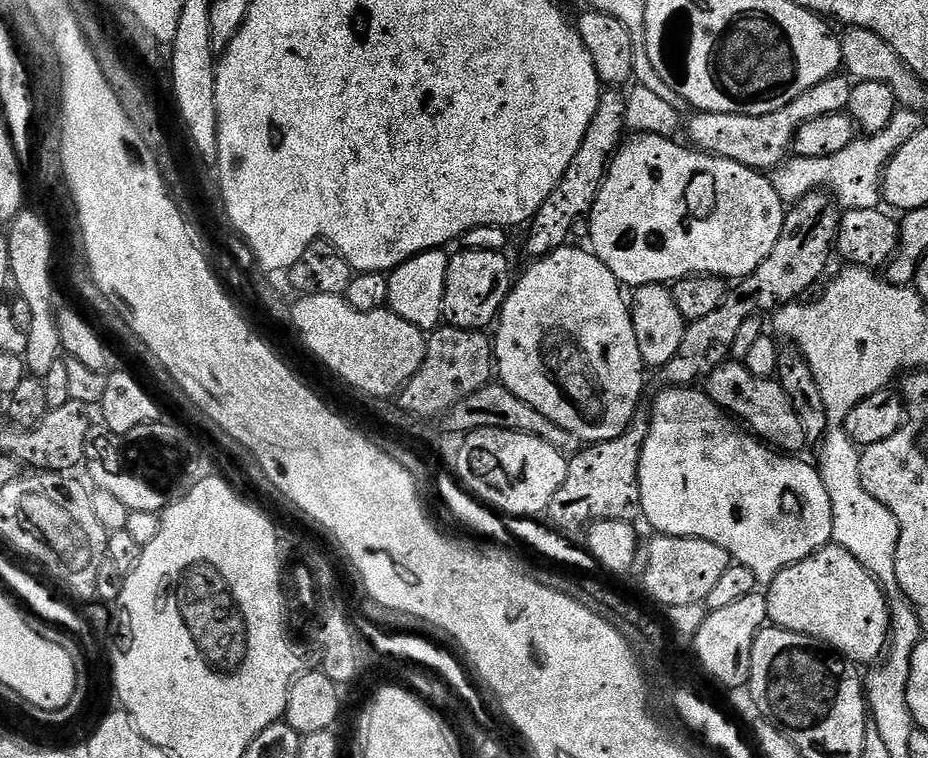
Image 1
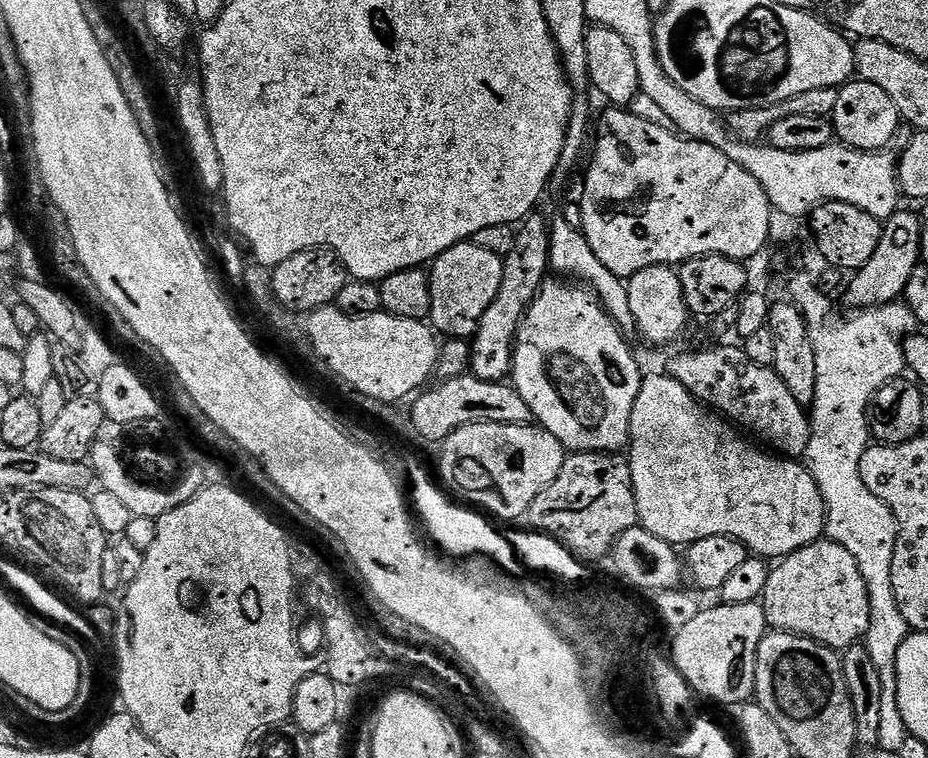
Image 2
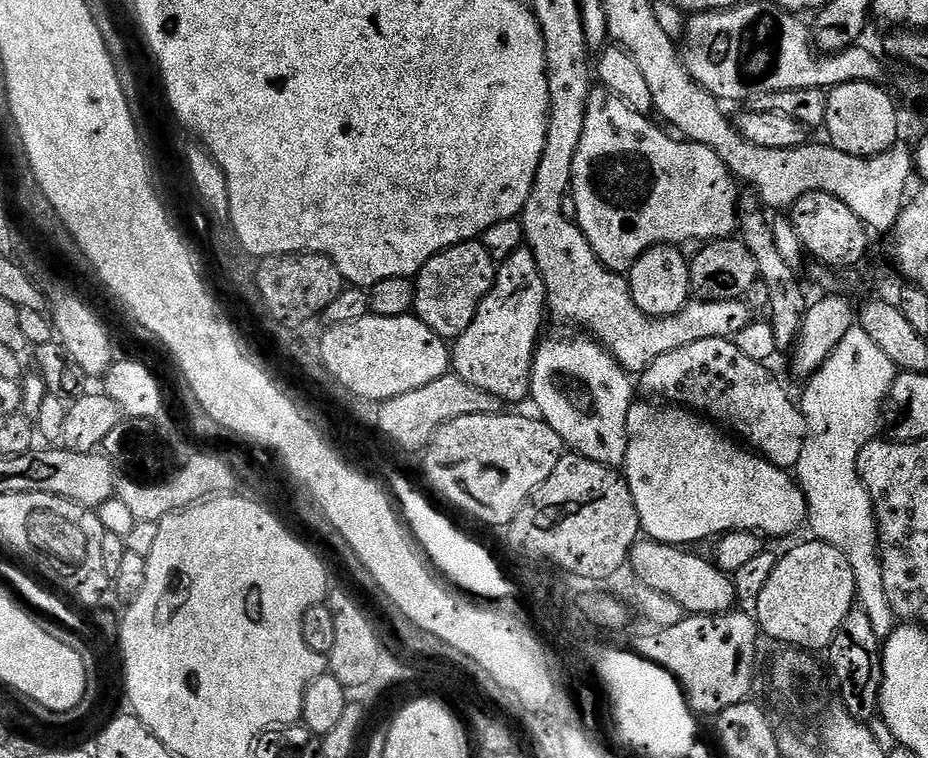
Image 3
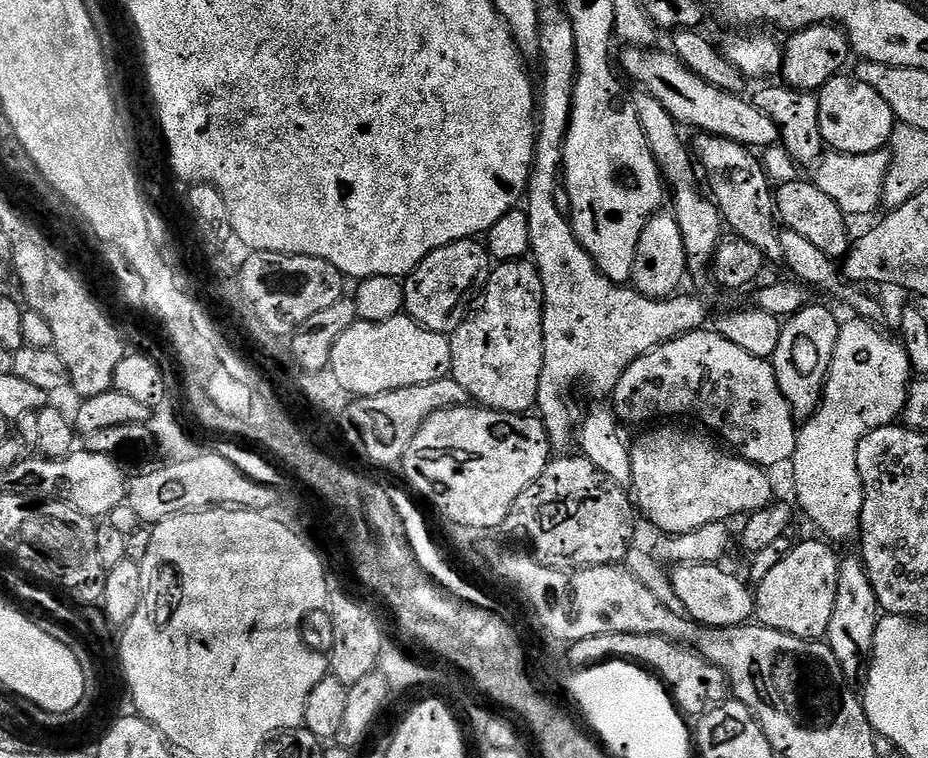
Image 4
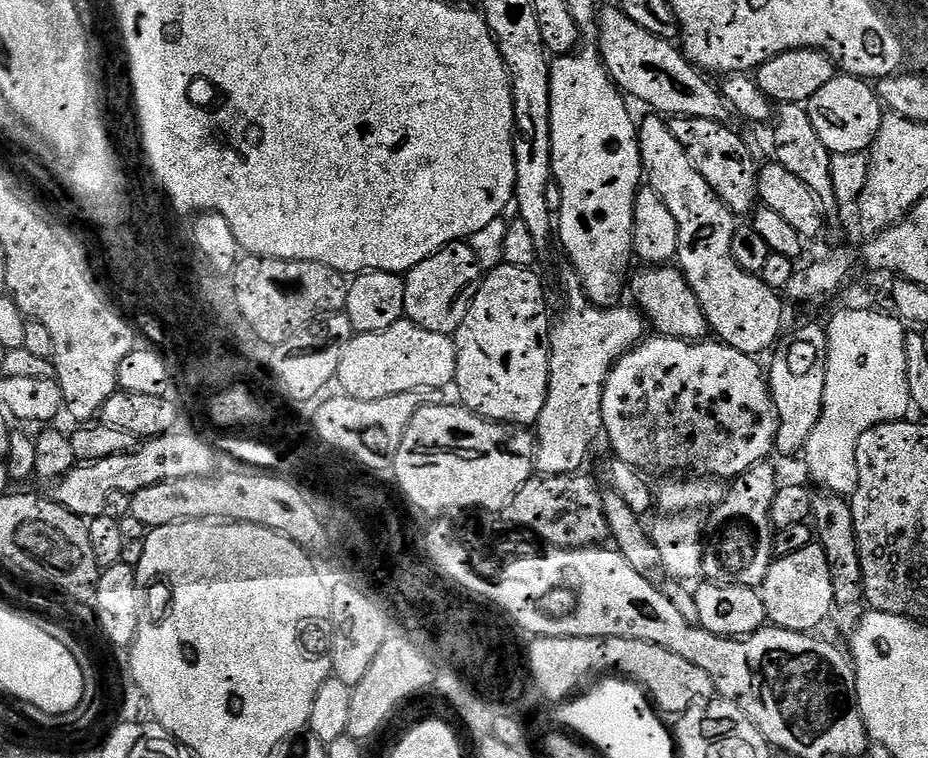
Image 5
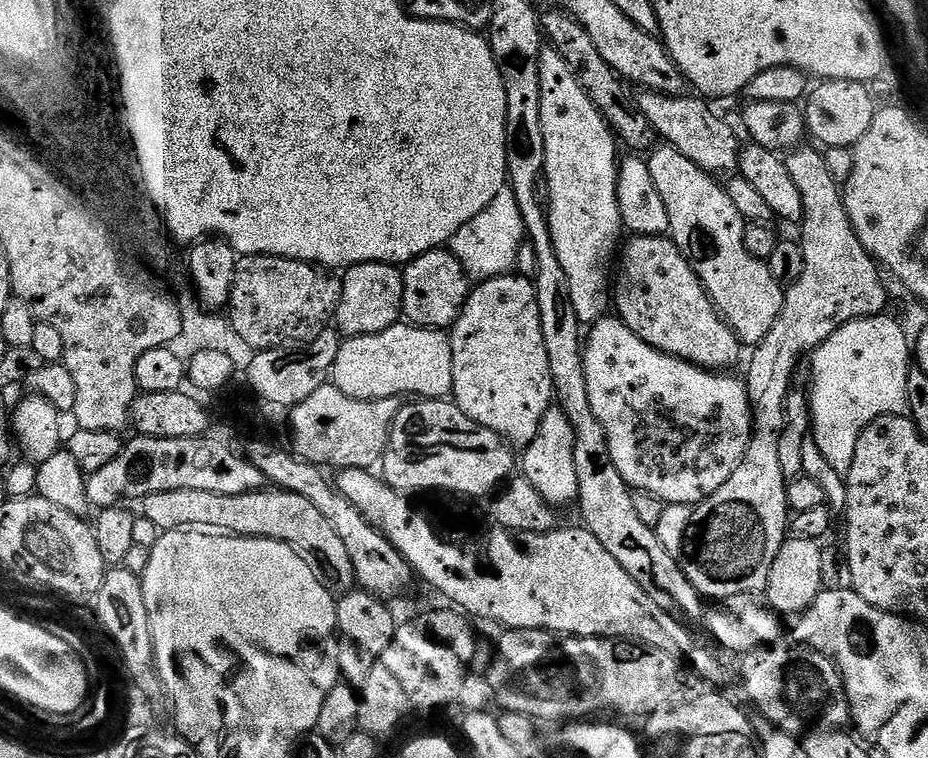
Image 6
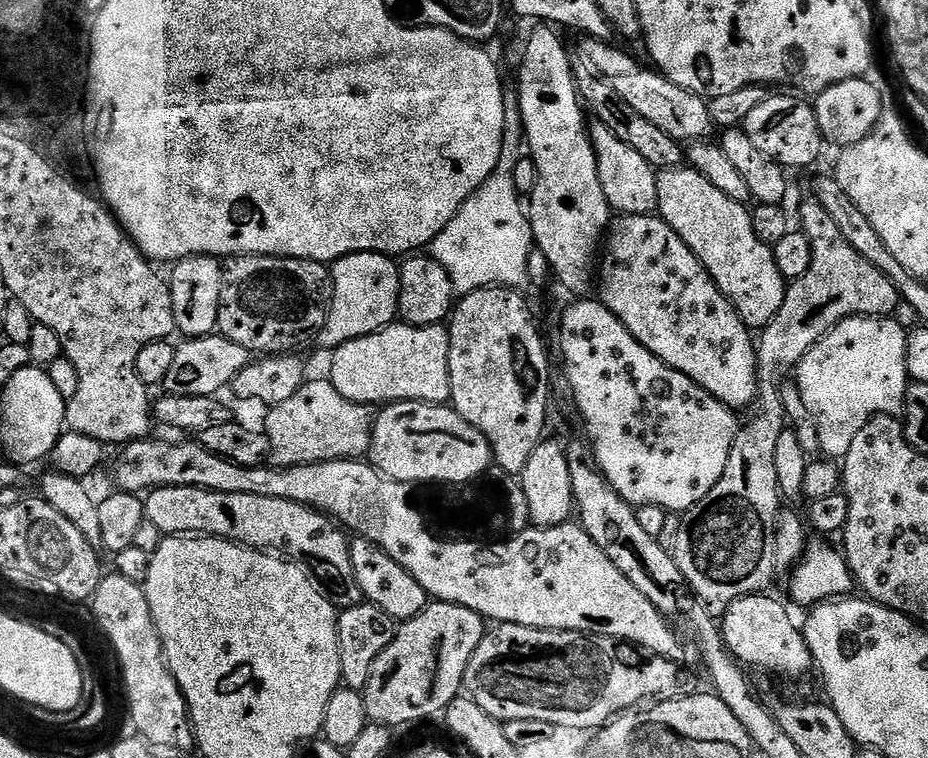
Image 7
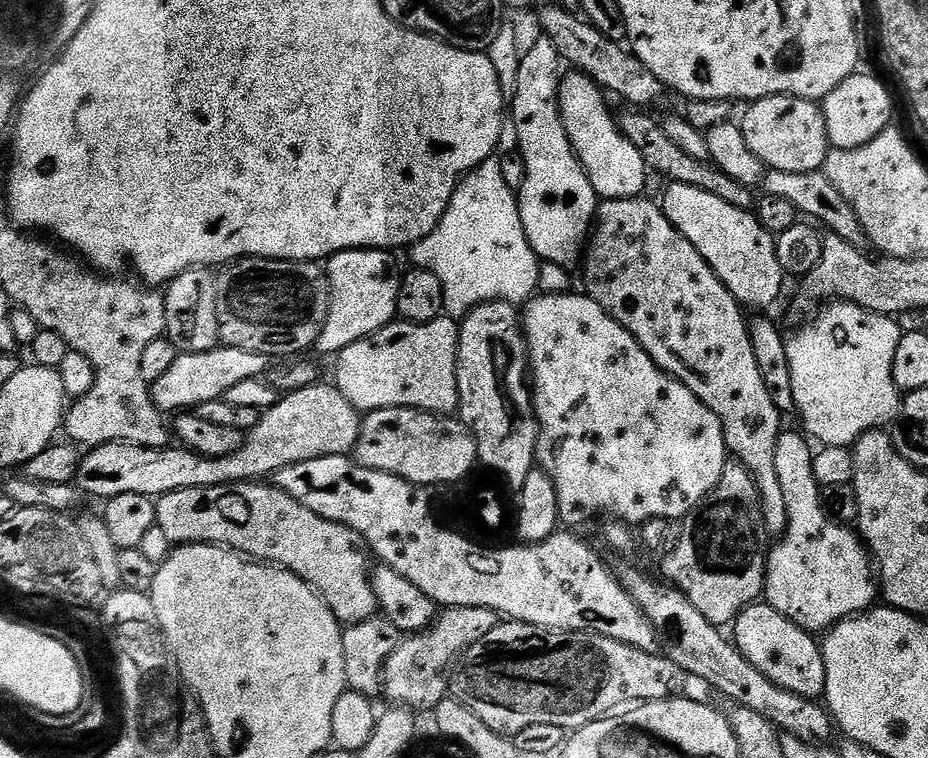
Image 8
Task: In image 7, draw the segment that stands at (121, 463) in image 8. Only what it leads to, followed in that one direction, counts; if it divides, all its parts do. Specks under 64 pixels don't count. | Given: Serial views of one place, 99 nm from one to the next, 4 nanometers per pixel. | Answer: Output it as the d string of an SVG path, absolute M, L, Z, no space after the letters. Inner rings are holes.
M309 379L286 402L275 405L268 416L268 452L277 468L321 464L324 460L350 460L365 455L372 441L374 412L369 405L342 398L331 379Z

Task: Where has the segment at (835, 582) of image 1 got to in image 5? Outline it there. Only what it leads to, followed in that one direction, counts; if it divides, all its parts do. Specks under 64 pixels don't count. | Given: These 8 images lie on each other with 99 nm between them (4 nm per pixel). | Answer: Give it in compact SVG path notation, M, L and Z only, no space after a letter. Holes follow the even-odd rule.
M816 542L806 546L806 550L798 550L798 554L773 559L758 591L768 620L778 628L812 634L817 631L816 627L834 612L830 562L826 562L826 554Z

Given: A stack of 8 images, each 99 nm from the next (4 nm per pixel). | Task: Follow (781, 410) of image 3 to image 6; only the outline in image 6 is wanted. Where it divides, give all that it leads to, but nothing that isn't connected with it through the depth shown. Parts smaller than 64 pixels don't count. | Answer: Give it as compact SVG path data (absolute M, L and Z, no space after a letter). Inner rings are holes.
M612 314L587 329L582 347L590 406L604 424L610 458L630 489L654 494L665 505L695 506L710 498L738 470L738 462L742 462L752 437L752 407L747 383L741 377L739 380L728 376L732 374L700 368L688 360L659 352Z

